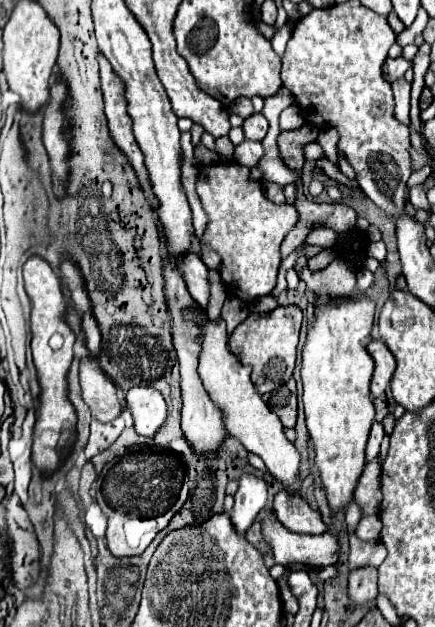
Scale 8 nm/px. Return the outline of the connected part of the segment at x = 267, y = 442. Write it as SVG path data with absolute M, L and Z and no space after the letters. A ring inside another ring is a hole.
M199 309L199 317L203 317L203 351L199 357L199 375L207 391L211 393L211 399L223 409L225 413L225 425L229 435L239 439L247 451L259 455L267 471L277 479L283 489L289 495L297 495L301 485L299 485L299 451L295 445L285 437L283 425L279 417L263 403L261 395L253 387L249 375L251 369L247 369L243 363L237 361L237 357L227 349L227 329L225 321L219 319L217 323L211 323L205 315L205 311Z

